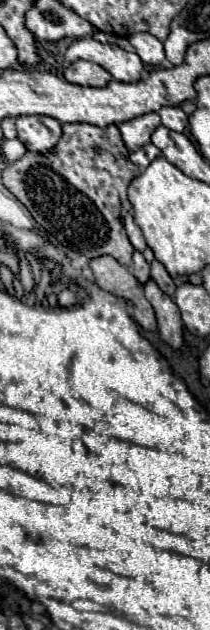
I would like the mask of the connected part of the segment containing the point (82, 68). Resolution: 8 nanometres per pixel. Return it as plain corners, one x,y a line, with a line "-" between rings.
79,59
65,69
65,79
69,83
85,85
85,87
105,87
111,81
111,75
97,63

